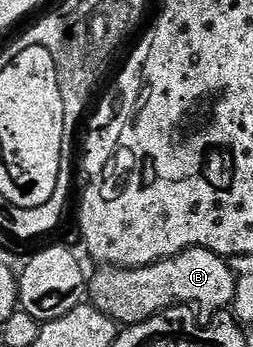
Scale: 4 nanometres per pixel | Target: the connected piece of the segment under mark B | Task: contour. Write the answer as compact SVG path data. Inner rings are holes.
M191 247L148 267L100 268L94 277L92 274L87 293L92 306L106 311L116 324L128 327L144 323L166 307L176 305L200 303L203 307L219 307L215 309L230 308L235 302L236 282L237 276L224 256L204 247Z

